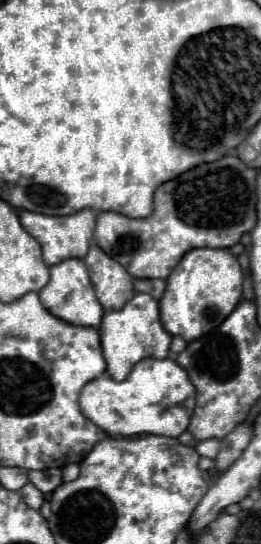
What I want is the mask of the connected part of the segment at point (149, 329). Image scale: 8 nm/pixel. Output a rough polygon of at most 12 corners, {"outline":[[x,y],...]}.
{"outline":[[137,294],[99,326],[107,374],[125,380],[147,356],[167,358],[159,304]]}

